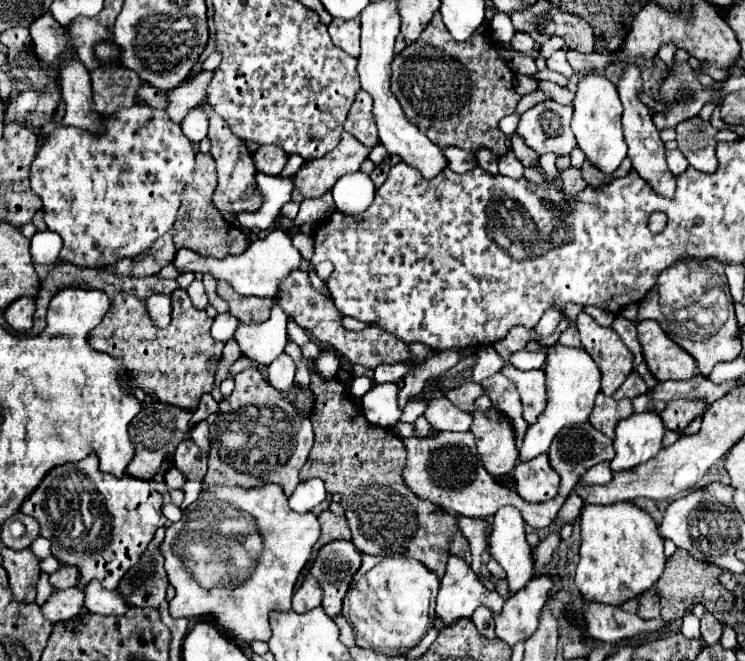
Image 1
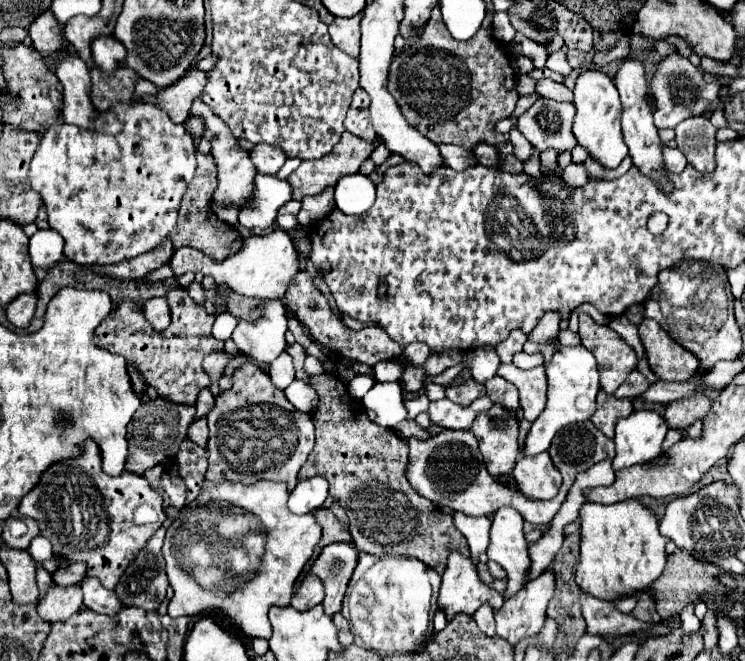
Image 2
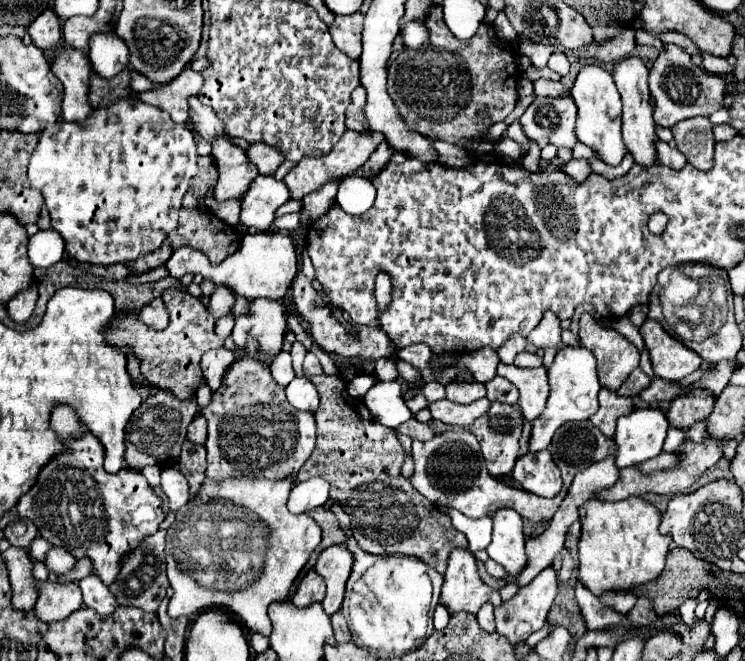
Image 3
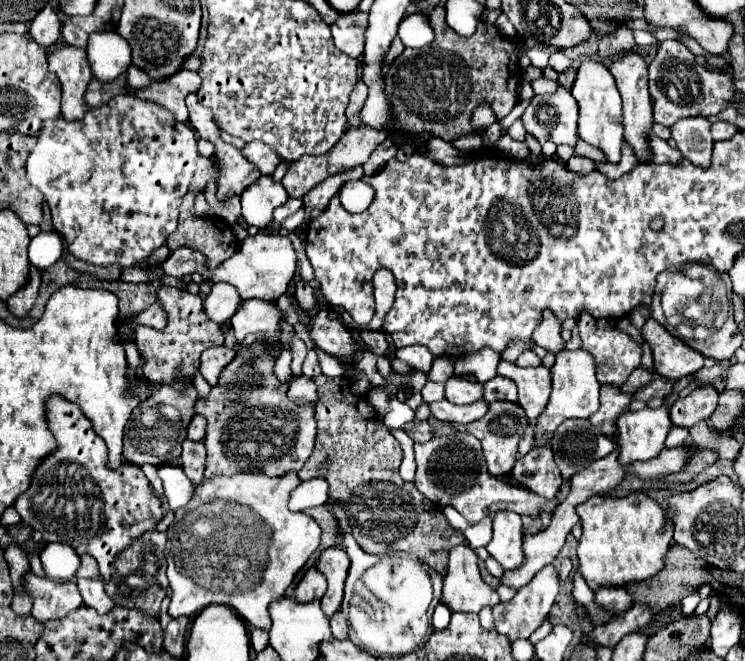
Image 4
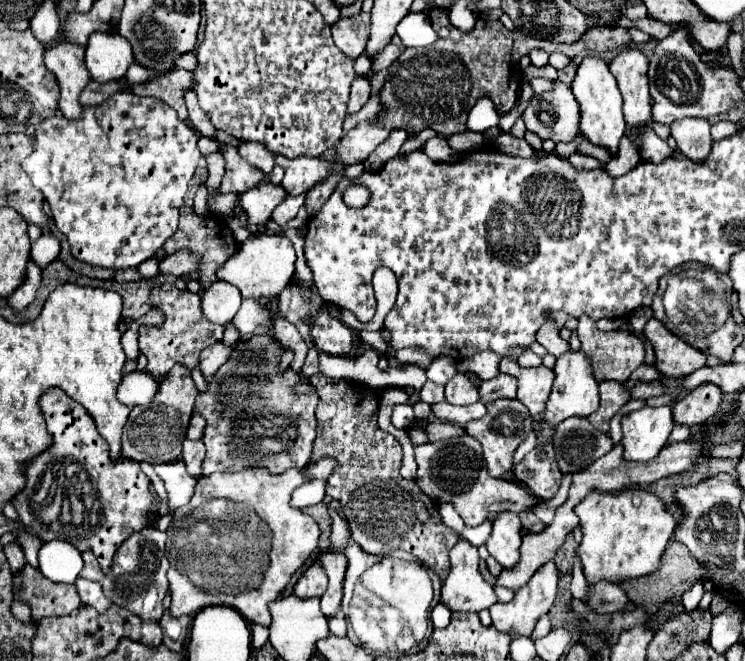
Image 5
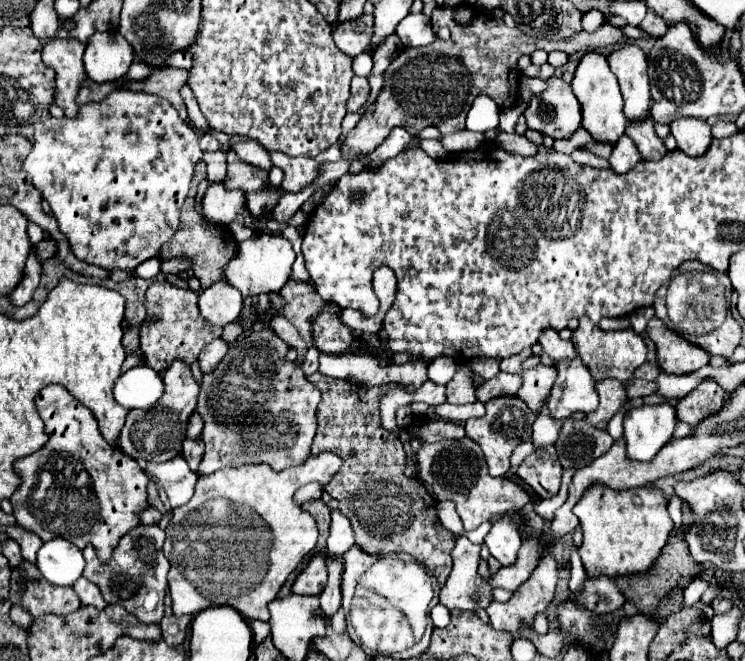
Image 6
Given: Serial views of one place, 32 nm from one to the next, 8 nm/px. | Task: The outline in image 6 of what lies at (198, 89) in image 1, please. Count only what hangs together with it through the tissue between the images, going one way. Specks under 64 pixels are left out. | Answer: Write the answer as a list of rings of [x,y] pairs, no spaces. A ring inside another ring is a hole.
[[[160,68],[152,72],[144,82],[128,82],[128,90],[132,92],[144,92],[144,94],[156,94],[164,100],[168,100],[180,114],[182,120],[186,120],[186,106],[180,96],[180,88],[188,84],[188,70],[178,68]]]

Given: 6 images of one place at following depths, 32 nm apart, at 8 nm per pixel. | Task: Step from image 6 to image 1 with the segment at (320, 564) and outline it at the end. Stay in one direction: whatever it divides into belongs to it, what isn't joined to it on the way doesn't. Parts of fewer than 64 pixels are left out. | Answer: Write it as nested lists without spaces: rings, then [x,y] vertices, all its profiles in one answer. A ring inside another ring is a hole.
[[[308,576],[302,582],[302,588],[298,588],[298,592],[292,596],[292,610],[298,614],[304,614],[304,612],[320,606],[320,602],[322,602],[320,584],[316,584],[316,580],[312,576]]]

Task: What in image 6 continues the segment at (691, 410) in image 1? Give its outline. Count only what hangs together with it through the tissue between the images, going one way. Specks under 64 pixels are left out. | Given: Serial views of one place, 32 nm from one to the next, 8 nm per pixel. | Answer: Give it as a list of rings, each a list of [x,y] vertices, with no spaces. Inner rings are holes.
[[[704,380],[694,388],[680,404],[676,404],[676,418],[690,426],[696,426],[700,420],[716,414],[724,404],[724,390],[714,380]]]

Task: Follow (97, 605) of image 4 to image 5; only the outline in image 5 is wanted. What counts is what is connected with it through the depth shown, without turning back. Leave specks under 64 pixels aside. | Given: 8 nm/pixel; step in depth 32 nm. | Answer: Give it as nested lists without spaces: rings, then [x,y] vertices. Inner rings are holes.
[[[78,578],[76,580],[76,588],[78,588],[78,594],[80,594],[82,602],[88,604],[88,606],[94,606],[98,612],[106,612],[112,606],[112,602],[104,596],[100,584],[96,584],[92,580]]]

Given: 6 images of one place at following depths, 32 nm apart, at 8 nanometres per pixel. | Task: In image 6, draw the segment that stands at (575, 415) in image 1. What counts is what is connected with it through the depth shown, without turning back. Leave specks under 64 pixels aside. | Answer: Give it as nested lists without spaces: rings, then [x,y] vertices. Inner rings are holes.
[[[576,354],[572,360],[564,358],[556,364],[558,378],[548,398],[548,410],[554,420],[568,418],[576,412],[590,414],[598,408],[596,382],[592,380],[588,366]]]

